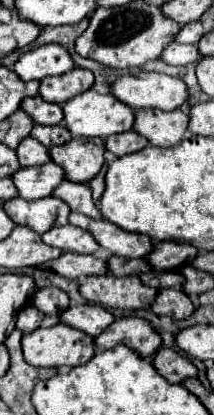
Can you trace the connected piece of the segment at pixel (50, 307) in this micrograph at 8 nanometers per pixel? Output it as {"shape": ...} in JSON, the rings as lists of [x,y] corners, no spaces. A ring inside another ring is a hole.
{"shape":[[[46,287],[46,289],[38,289],[32,297],[32,303],[44,313],[44,315],[52,315],[54,317],[54,309],[56,311],[64,311],[70,305],[70,299],[66,297],[66,293],[62,293],[62,289],[58,287]]]}

